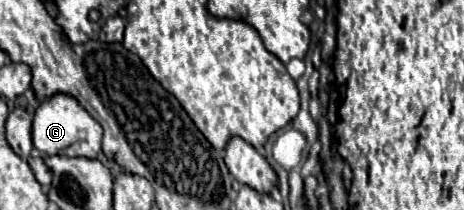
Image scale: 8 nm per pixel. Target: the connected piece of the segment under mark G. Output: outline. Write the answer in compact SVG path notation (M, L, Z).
M54 95L52 99L40 103L32 121L32 145L44 157L64 155L64 157L86 157L96 159L102 143L102 127L96 119L90 117L86 109L78 105L78 101L70 95Z

